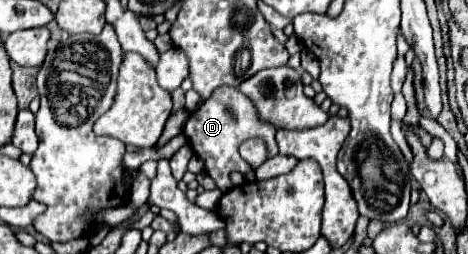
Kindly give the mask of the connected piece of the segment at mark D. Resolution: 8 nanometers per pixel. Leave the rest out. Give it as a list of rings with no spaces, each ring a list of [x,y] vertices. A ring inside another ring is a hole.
[[[234,87],[218,89],[218,93],[214,93],[214,97],[206,99],[190,115],[190,119],[186,123],[186,129],[184,129],[186,137],[190,139],[192,149],[196,151],[196,155],[206,165],[206,173],[216,181],[216,185],[218,185],[218,189],[222,193],[226,193],[226,191],[232,189],[232,181],[230,181],[230,173],[232,171],[240,171],[240,173],[250,171],[250,167],[242,161],[242,157],[238,153],[240,143],[246,141],[246,139],[250,139],[250,137],[260,137],[260,139],[266,141],[270,157],[274,157],[274,155],[278,155],[276,131],[278,131],[278,127],[262,121],[258,117],[258,111],[256,111],[254,103],[246,95],[242,95],[238,89],[234,89]],[[230,111],[234,115],[230,115]]]

